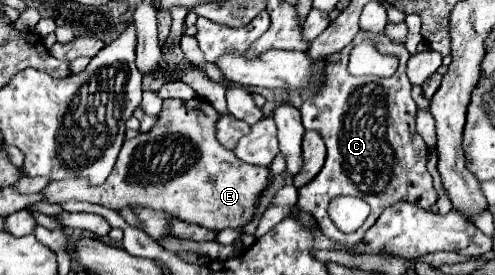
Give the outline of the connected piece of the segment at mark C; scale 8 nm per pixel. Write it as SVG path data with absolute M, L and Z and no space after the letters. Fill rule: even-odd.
M358 32L346 48L328 56L322 90L300 106L304 128L316 130L322 136L328 148L328 156L320 174L298 190L298 208L314 214L320 230L328 236L328 240L342 244L344 250L350 250L356 242L360 242L364 232L372 228L372 224L388 206L404 200L420 208L432 208L438 200L432 176L426 170L428 146L416 132L416 102L410 96L412 84L406 76L408 58L410 56L406 48L400 42L392 42L386 34ZM366 38L378 40L380 52L396 54L400 58L400 66L394 76L374 78L352 76L348 72L348 54L352 46ZM334 196L360 196L370 204L372 212L358 232L346 236L332 224L326 210Z

